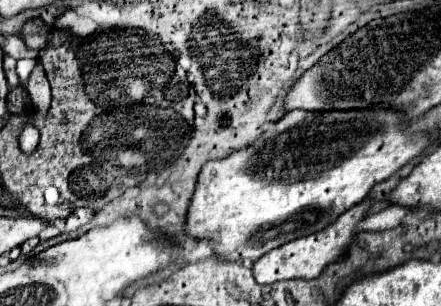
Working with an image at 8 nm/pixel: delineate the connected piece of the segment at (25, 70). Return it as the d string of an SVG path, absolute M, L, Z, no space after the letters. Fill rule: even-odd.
M18 60L18 66L16 66L16 74L18 74L18 78L20 78L20 82L26 82L28 80L28 76L30 76L30 72L32 72L32 68L34 68L34 60Z

